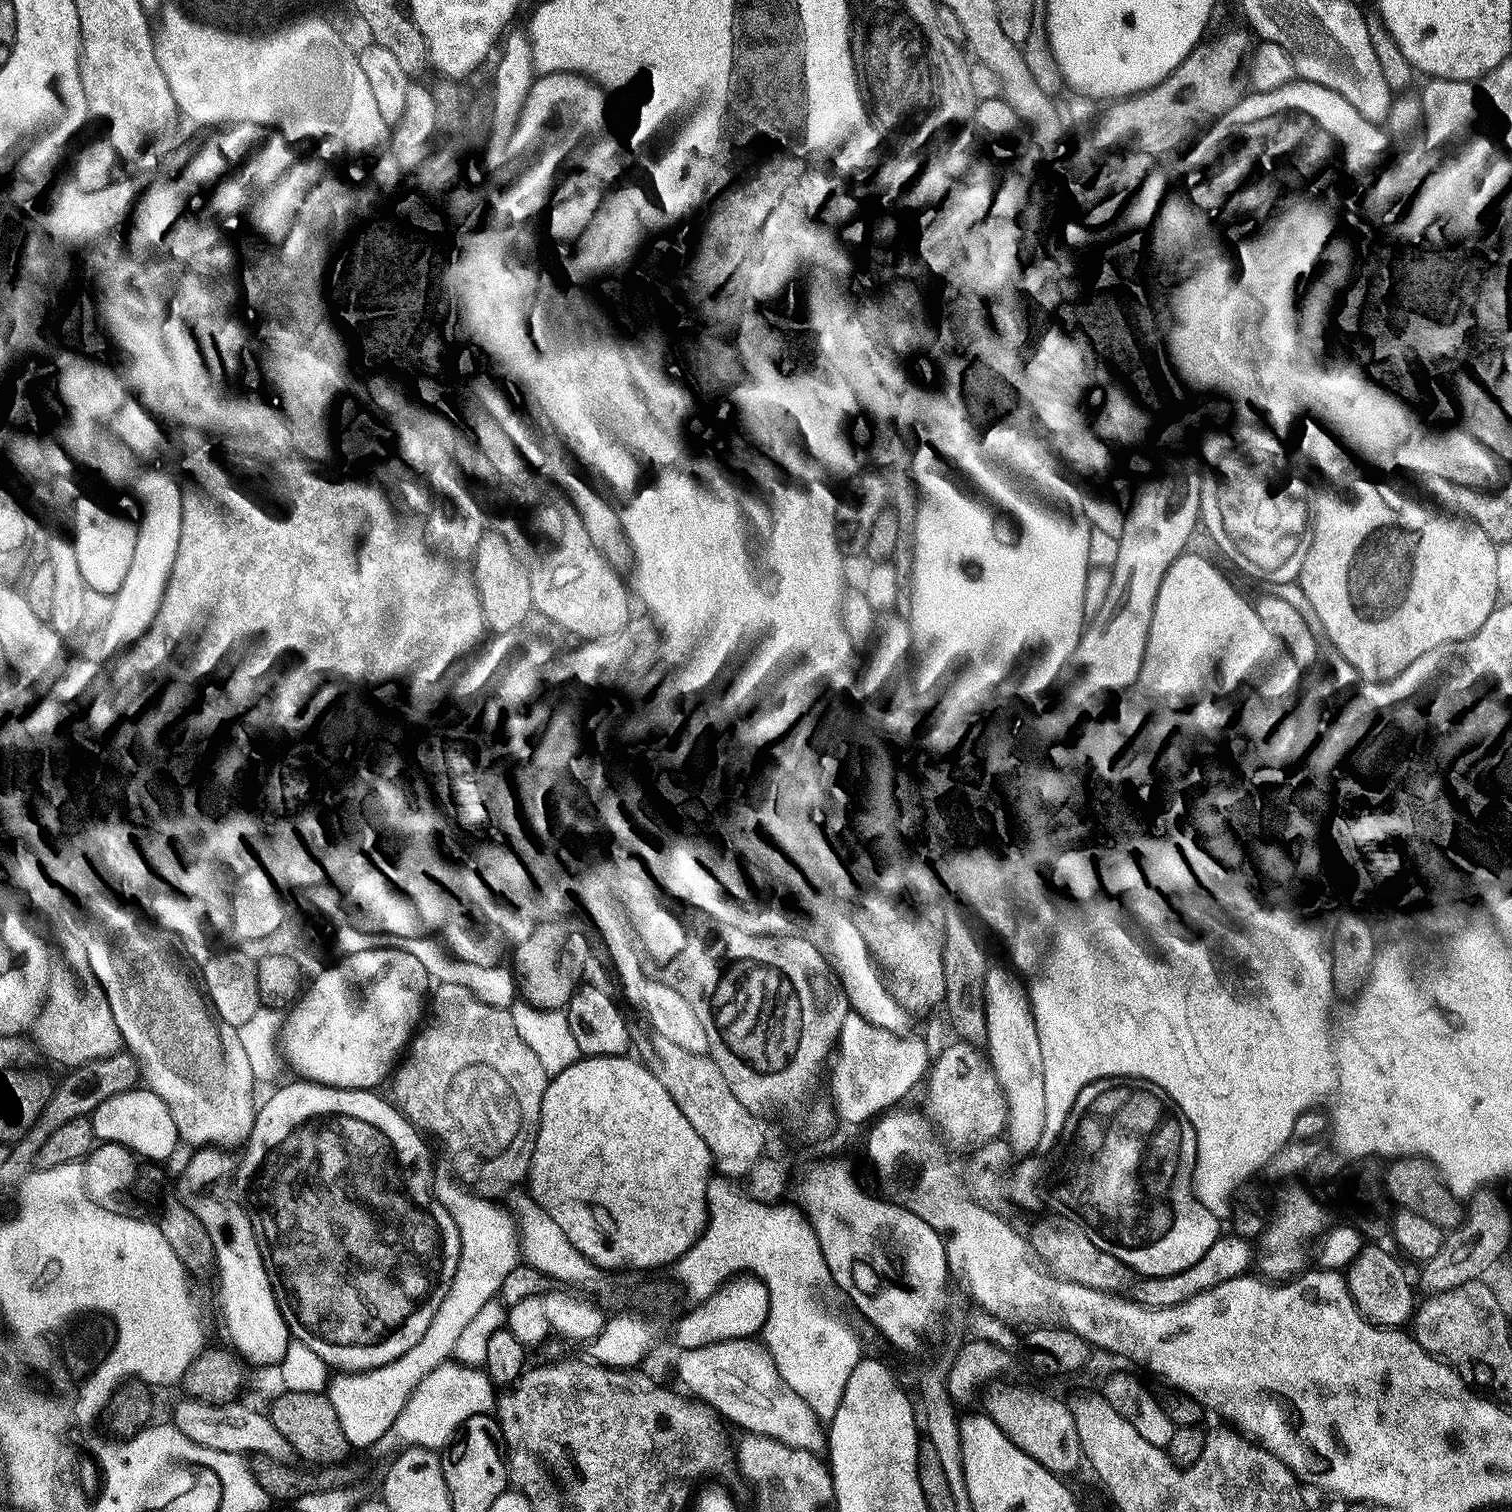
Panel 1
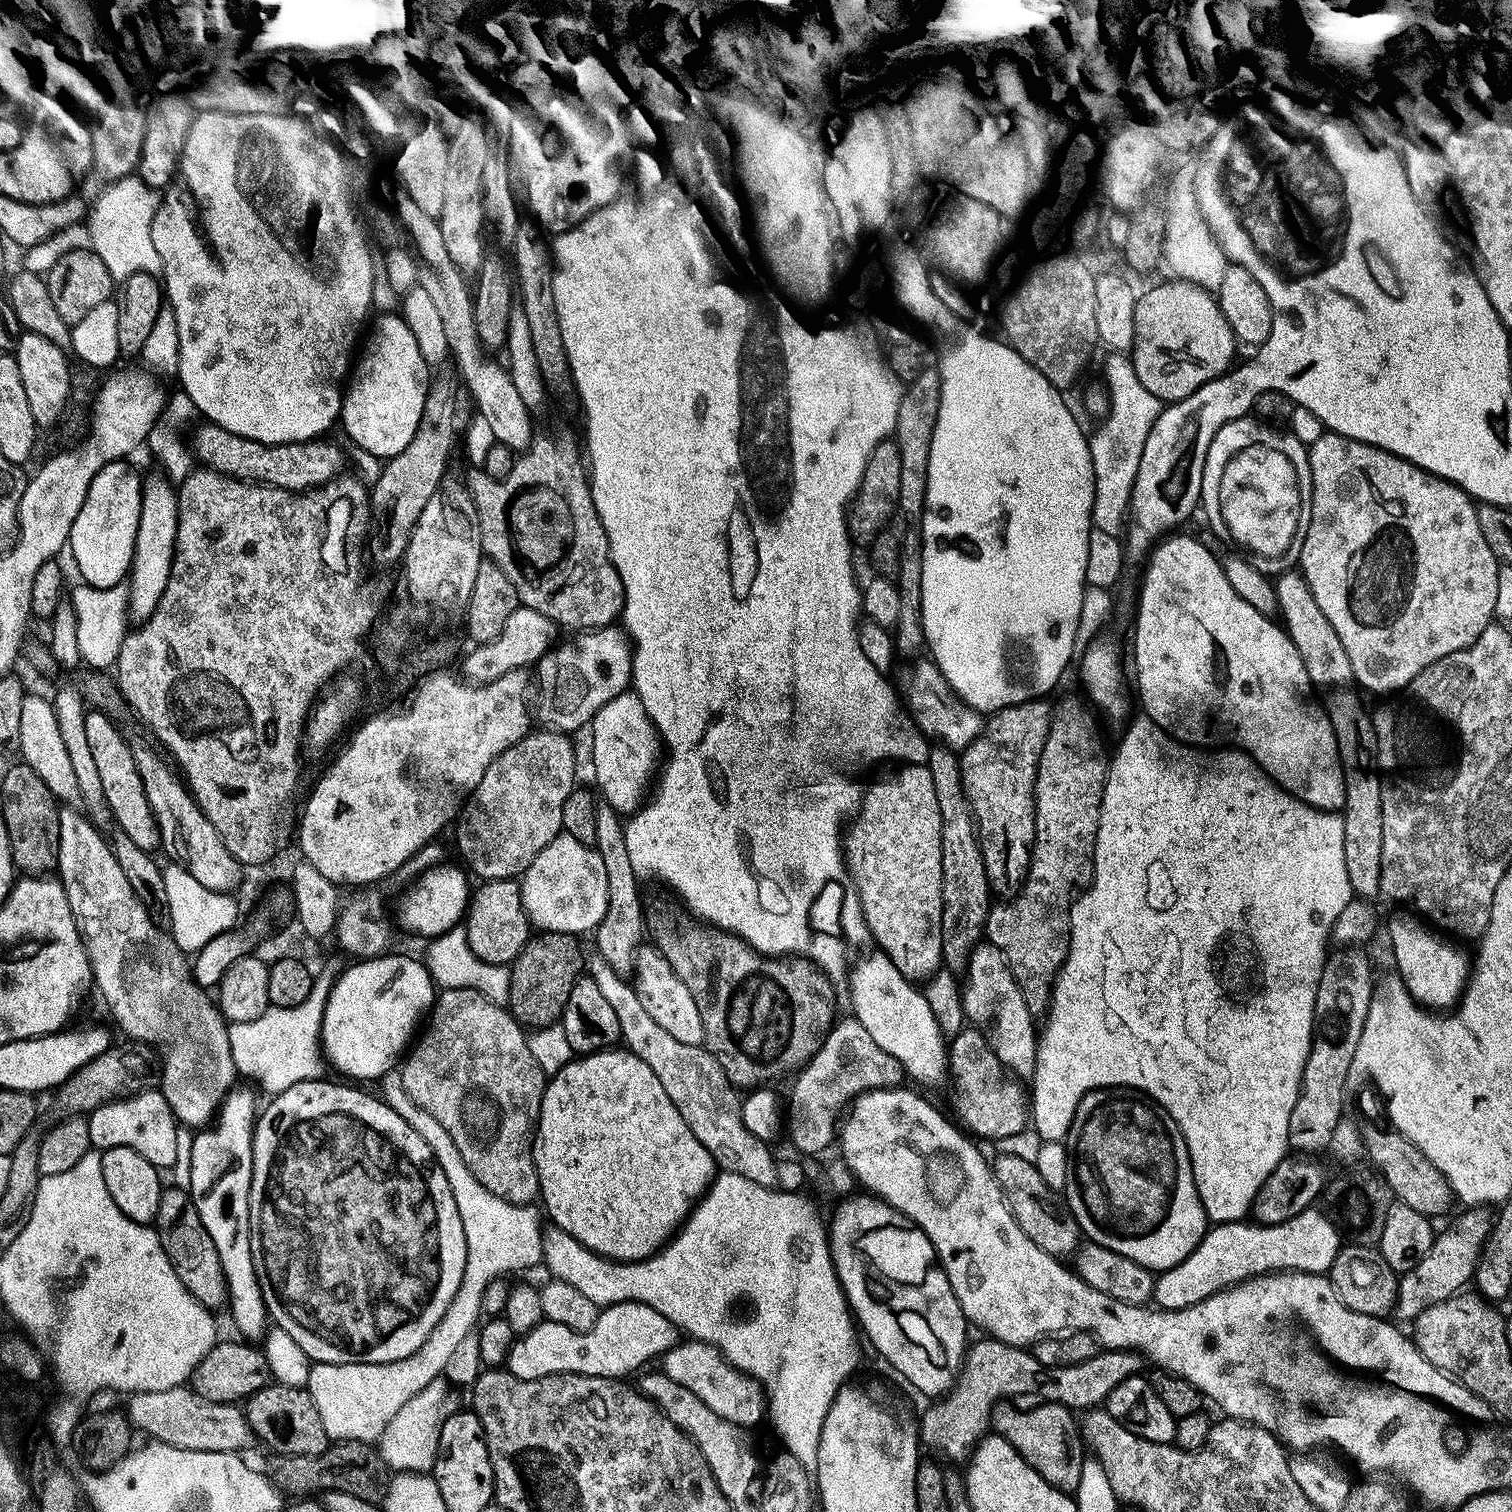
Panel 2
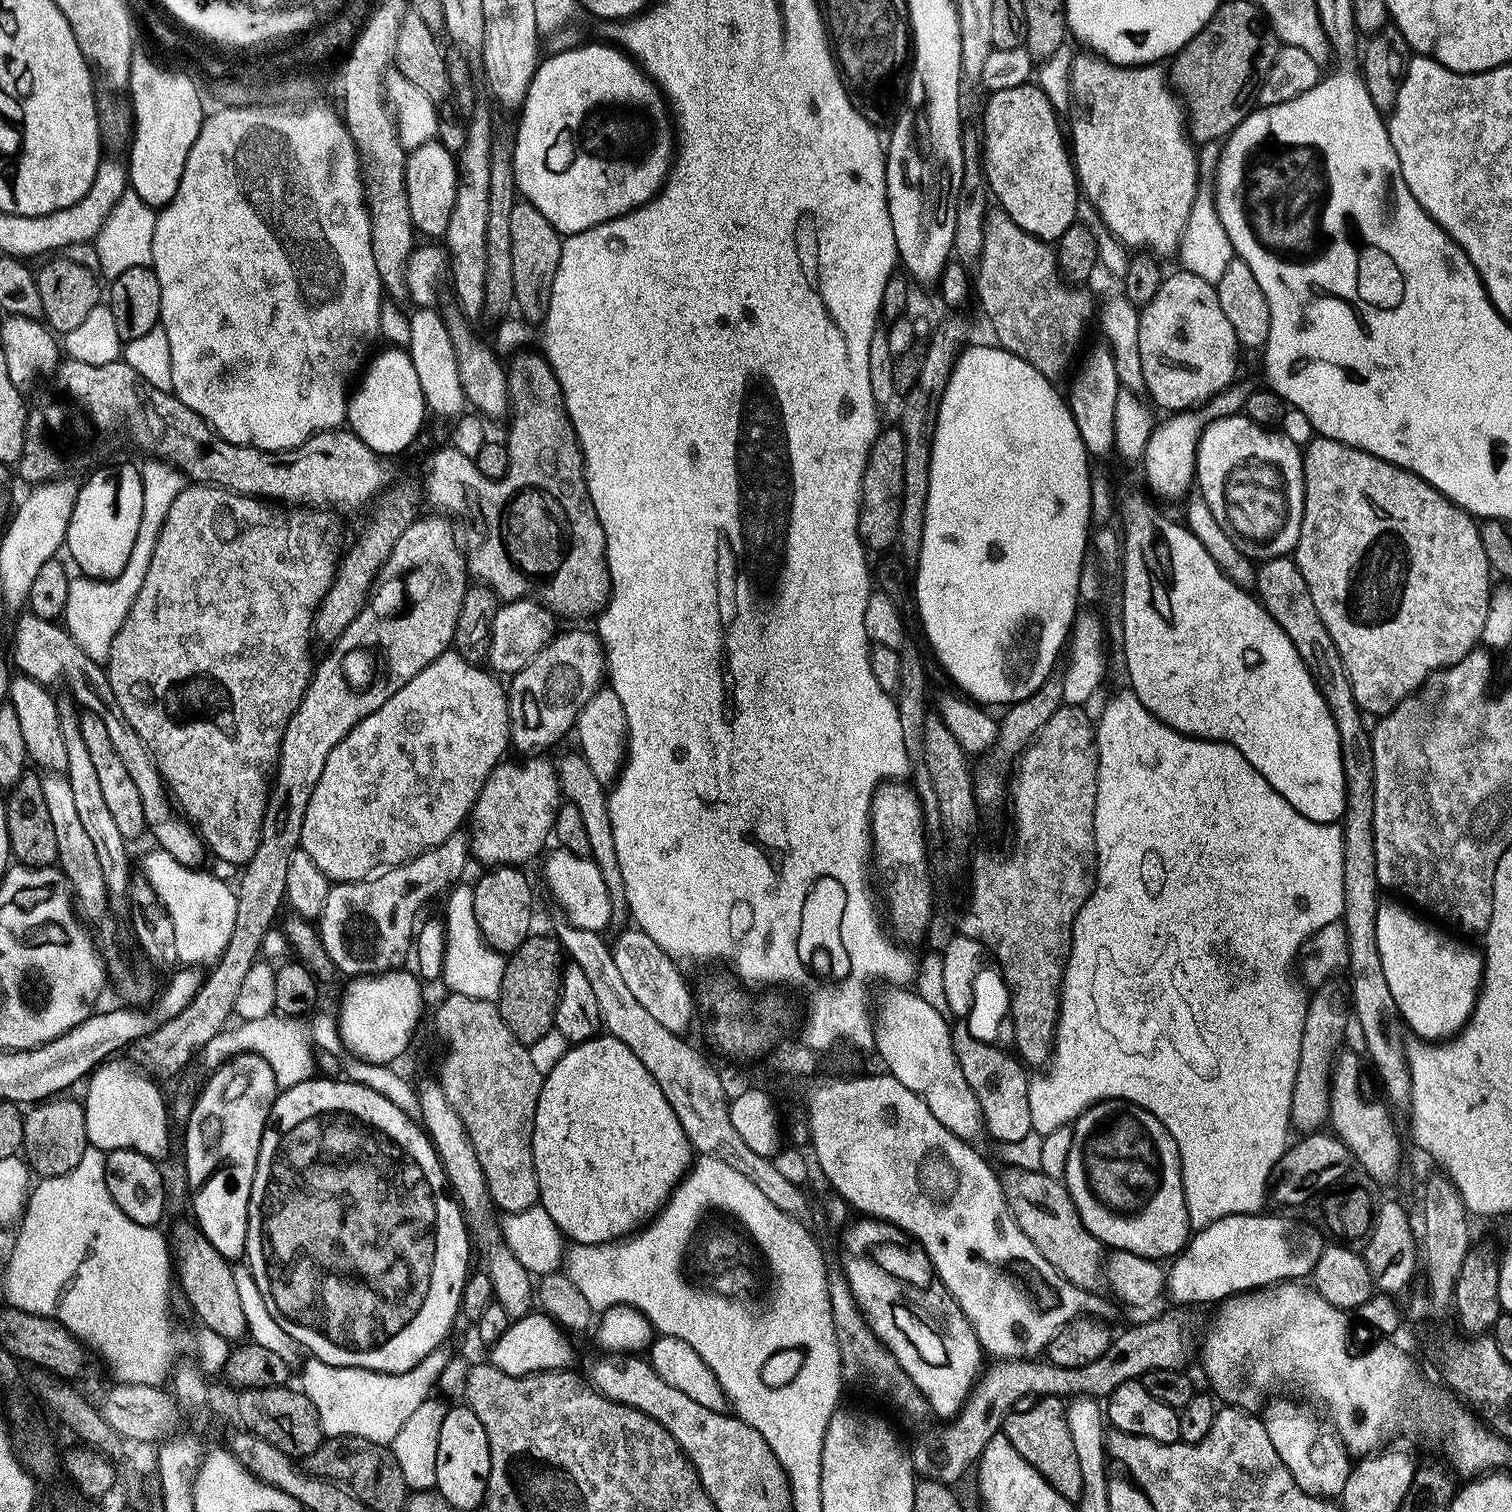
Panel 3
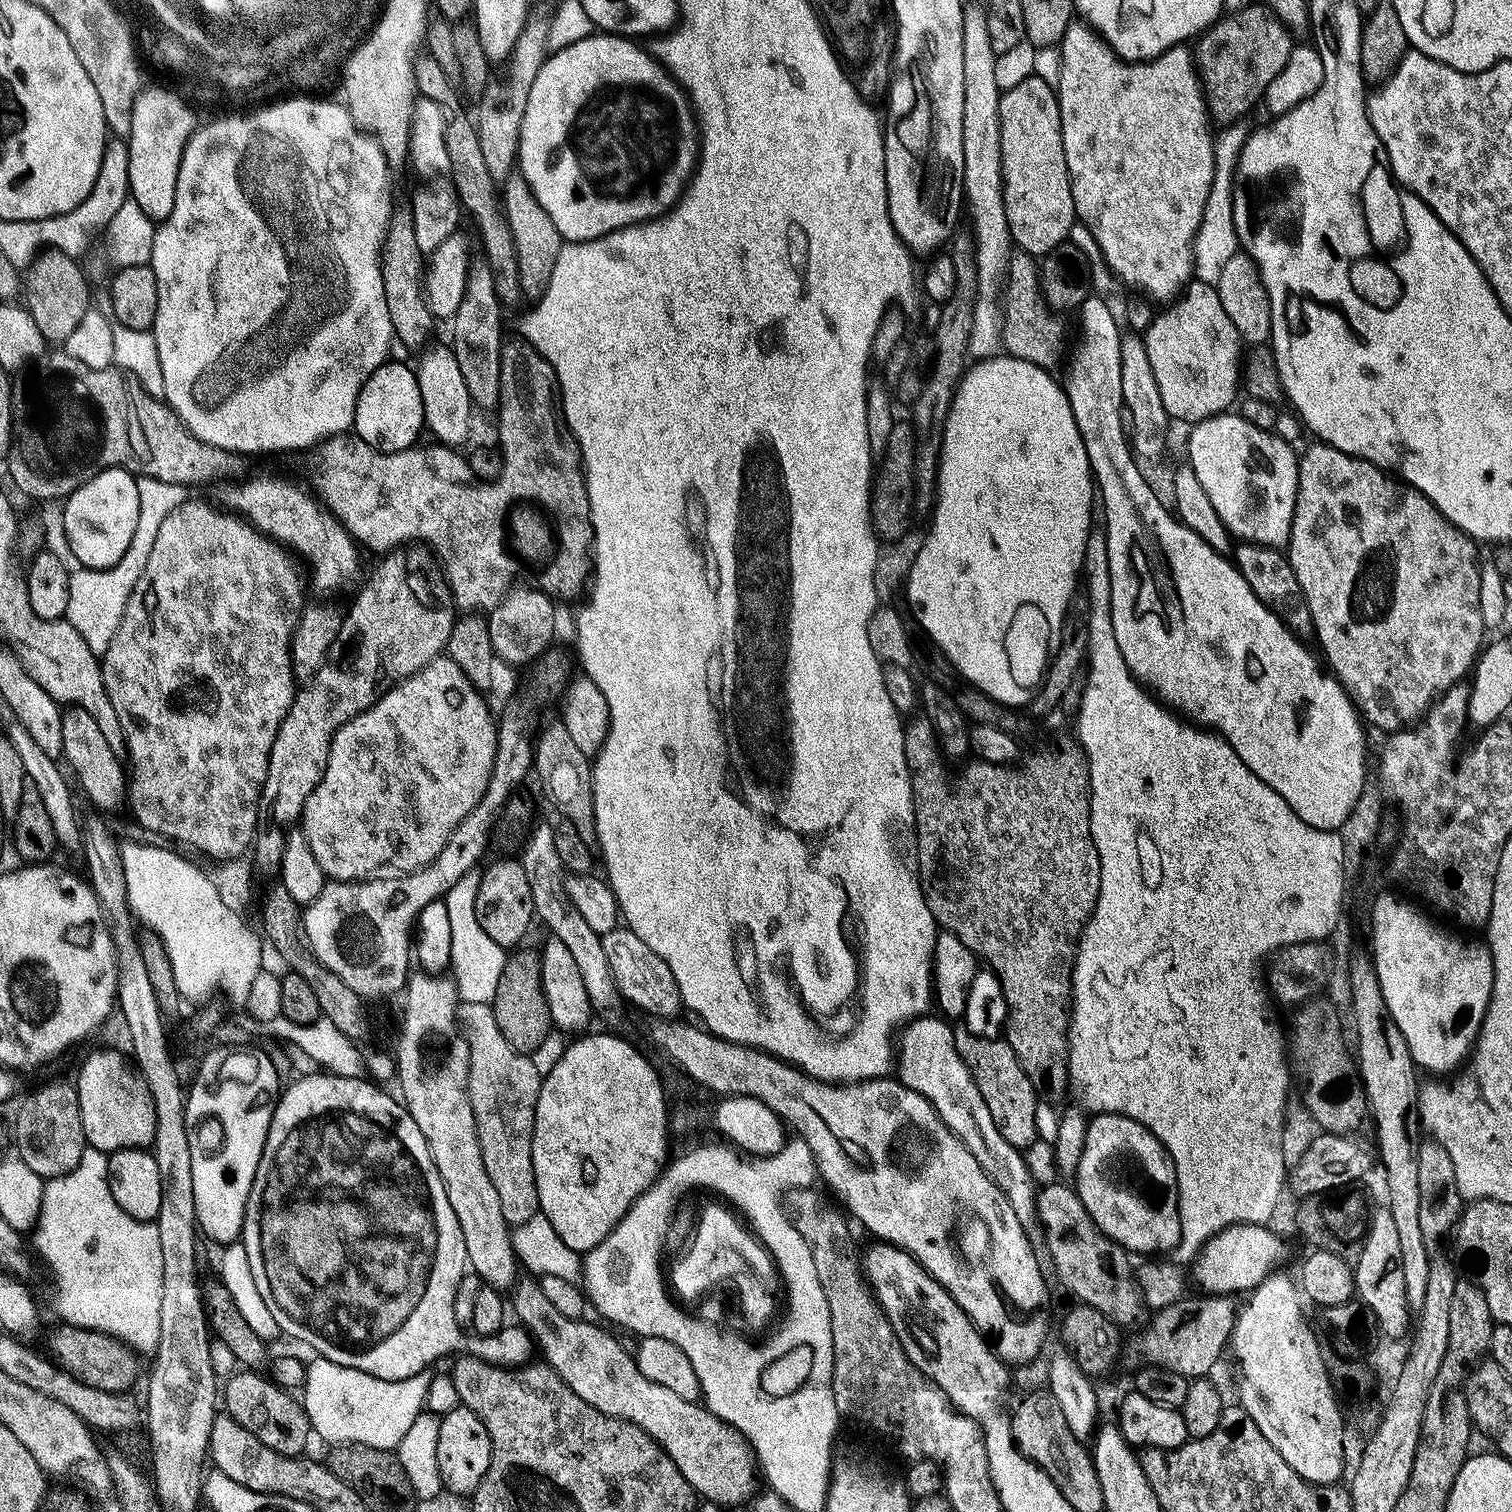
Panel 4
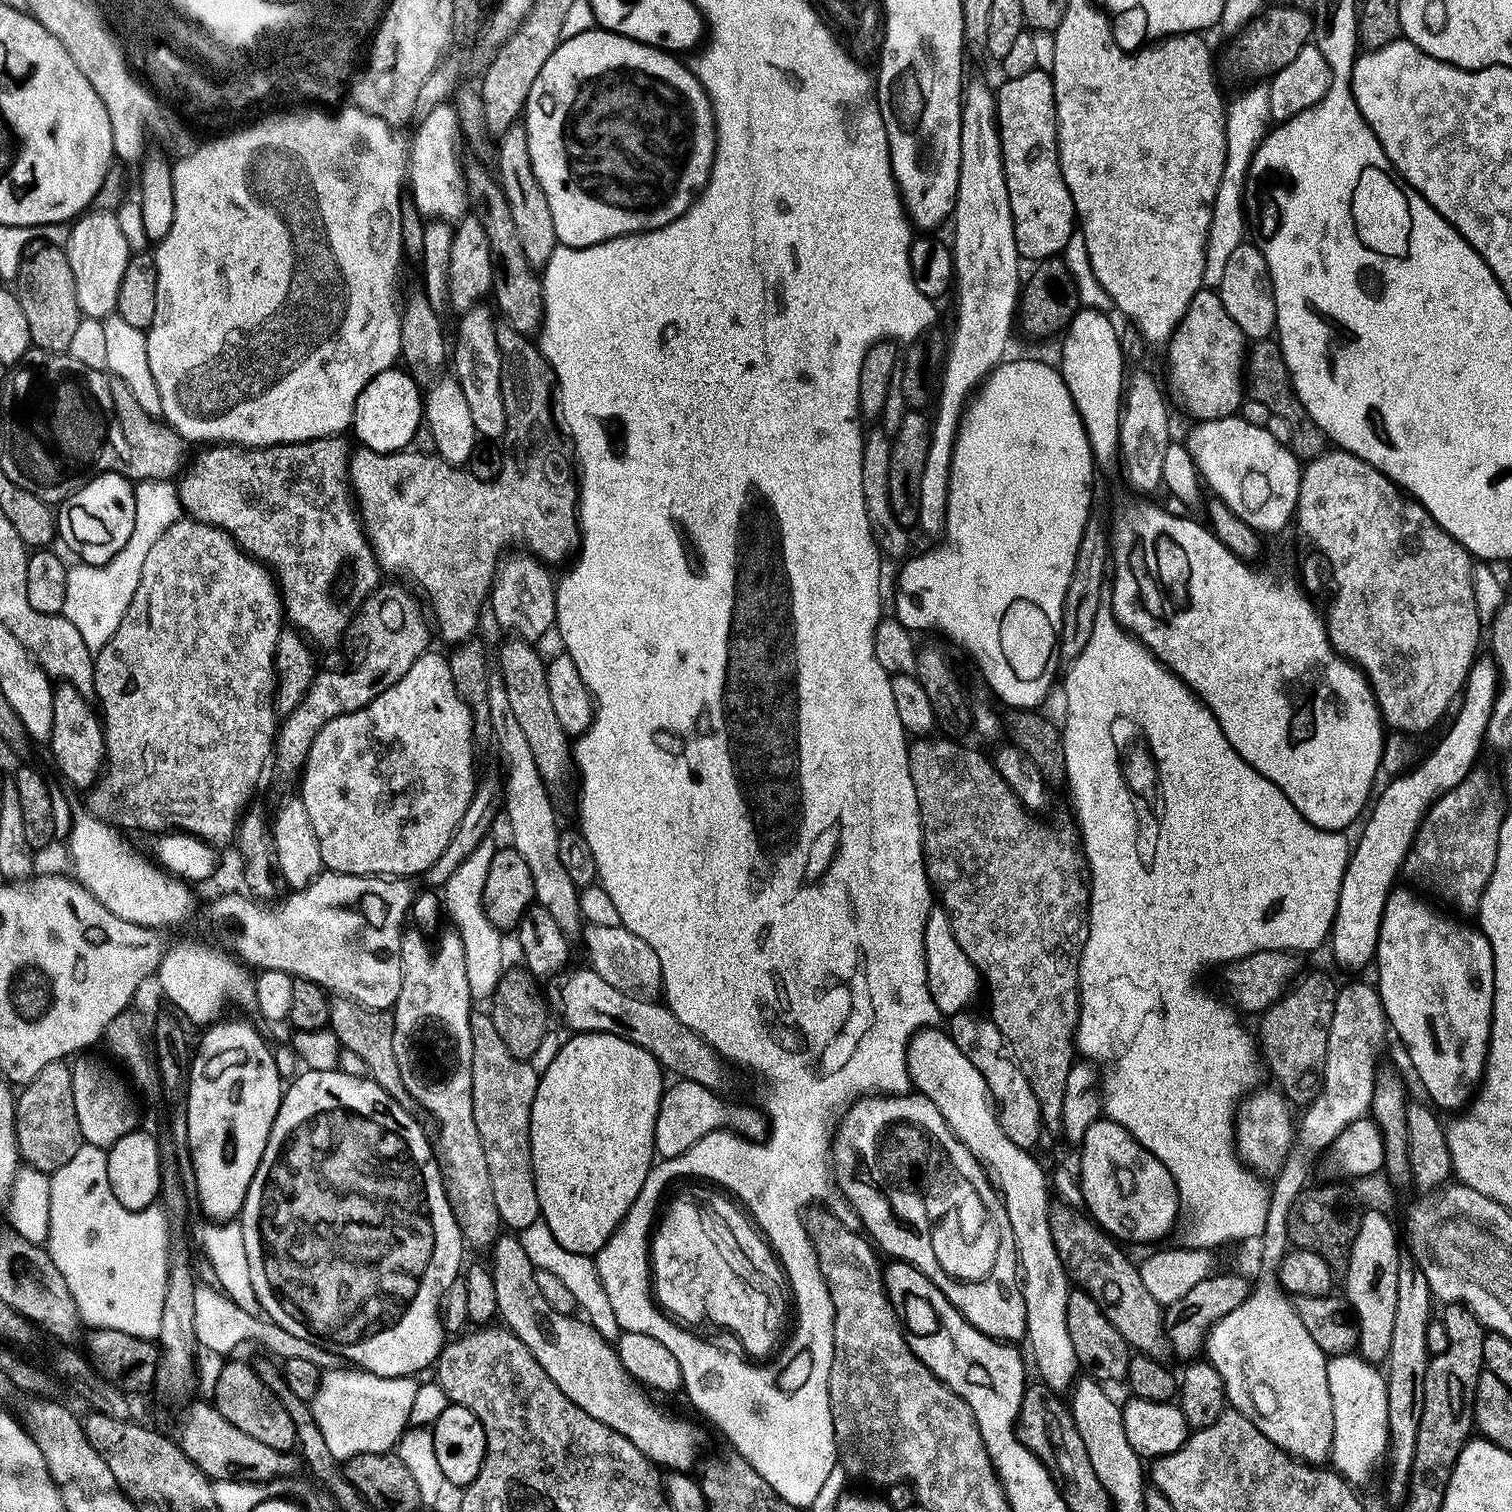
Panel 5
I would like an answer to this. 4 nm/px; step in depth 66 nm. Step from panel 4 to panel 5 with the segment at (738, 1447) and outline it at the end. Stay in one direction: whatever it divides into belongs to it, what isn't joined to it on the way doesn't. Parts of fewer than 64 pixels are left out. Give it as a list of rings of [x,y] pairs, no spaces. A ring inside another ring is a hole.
[[[519,1235],[497,1236],[490,1255],[499,1319],[524,1343],[526,1350],[538,1358],[538,1366],[550,1374],[554,1386],[558,1386],[558,1390],[562,1390],[562,1394],[566,1394],[574,1406],[582,1406],[590,1418],[598,1418],[598,1422],[606,1422],[610,1430],[618,1430],[618,1434],[630,1438],[630,1442],[634,1442],[634,1446],[638,1446],[638,1450],[642,1450],[653,1464],[673,1473],[691,1473],[691,1468],[695,1469],[701,1459],[700,1436],[695,1426],[680,1416],[663,1412],[648,1397],[651,1395],[640,1381],[625,1370],[619,1351],[613,1345],[612,1348],[608,1345],[607,1338],[598,1329],[583,1324],[588,1323],[583,1319],[580,1321],[558,1314],[558,1310],[554,1310],[554,1306],[542,1298],[536,1272],[526,1258]]]

